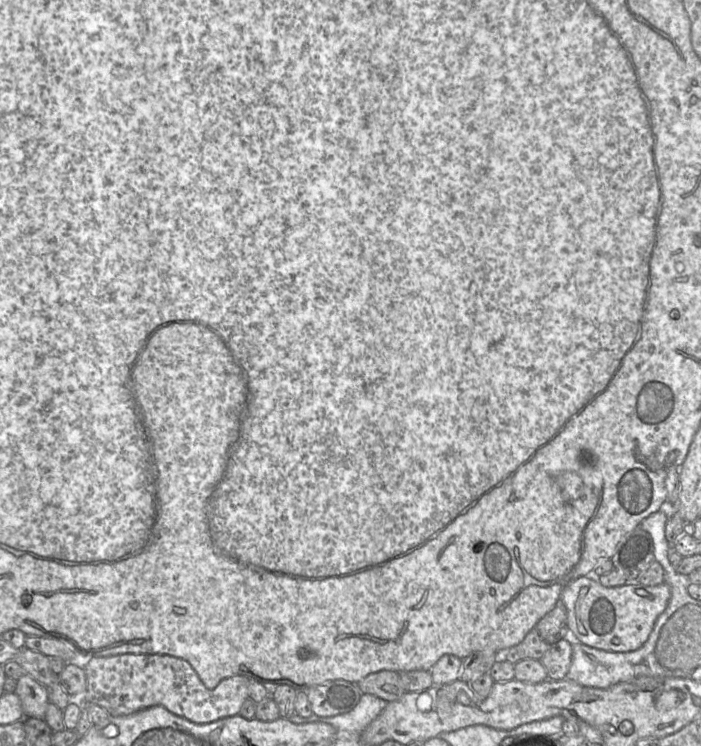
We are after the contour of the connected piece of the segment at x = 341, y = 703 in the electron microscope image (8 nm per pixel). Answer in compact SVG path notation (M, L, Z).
M333 680L305 691L313 714L330 717L351 711L359 702L362 692L356 683Z

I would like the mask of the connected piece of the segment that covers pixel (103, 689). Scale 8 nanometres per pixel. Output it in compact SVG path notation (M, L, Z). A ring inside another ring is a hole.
M120 654L87 658L82 663L87 687L77 700L83 704L97 704L112 717L127 716L160 705L195 724L209 724L239 715L243 703L249 698L250 678L236 675L209 690L186 660L170 655Z

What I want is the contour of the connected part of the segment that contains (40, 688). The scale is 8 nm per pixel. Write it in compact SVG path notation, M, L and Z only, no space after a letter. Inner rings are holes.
M29 674L17 680L15 694L19 697L25 718L44 719L49 704L48 689Z

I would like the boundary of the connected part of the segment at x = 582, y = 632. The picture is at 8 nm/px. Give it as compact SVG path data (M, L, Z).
M587 575L569 582L560 600L567 610L570 635L581 643L612 652L635 651L648 640L657 618L666 609L671 589L665 582L656 586L644 586L628 582L623 586L604 587L595 576Z

